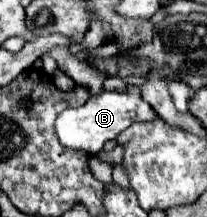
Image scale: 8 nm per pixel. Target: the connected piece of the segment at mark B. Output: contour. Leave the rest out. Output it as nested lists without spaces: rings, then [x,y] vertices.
[[[127,86],[125,90],[113,90],[103,94],[93,94],[89,100],[79,108],[67,108],[57,118],[57,136],[59,142],[73,150],[85,150],[87,154],[97,154],[103,150],[103,144],[107,140],[115,140],[125,128],[129,128],[133,122],[151,122],[157,120],[157,112],[141,98],[139,86]]]

